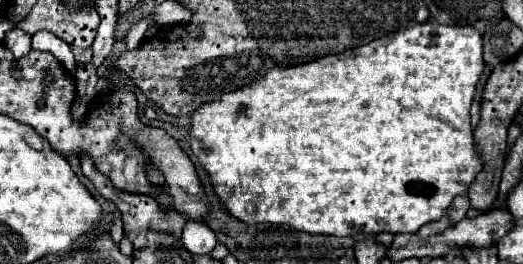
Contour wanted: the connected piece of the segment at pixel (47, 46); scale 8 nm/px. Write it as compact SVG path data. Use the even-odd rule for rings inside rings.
M46 30L36 32L32 36L32 40L34 40L31 43L32 49L40 50L40 52L50 52L60 62L60 66L70 76L74 76L76 62L74 62L74 54L72 54L72 50L70 50L70 46L66 42Z

